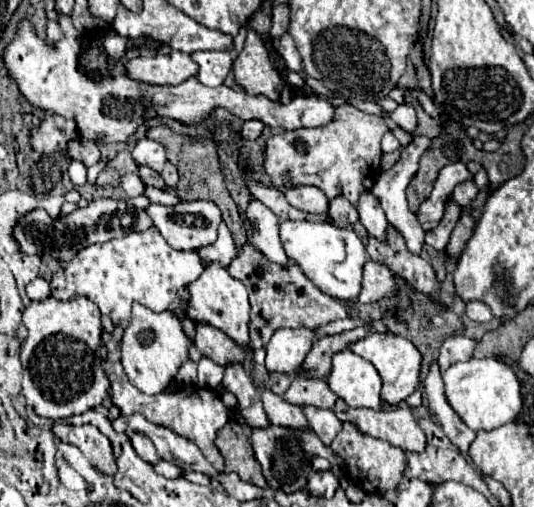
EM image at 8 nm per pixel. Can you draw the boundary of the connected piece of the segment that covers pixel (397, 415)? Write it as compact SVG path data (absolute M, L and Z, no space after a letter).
M336 399L332 409L340 421L354 423L360 433L372 435L376 439L390 441L394 447L404 451L420 453L426 447L424 431L418 427L412 411L408 407L394 407L394 409L366 409L366 407L348 407L342 399Z

